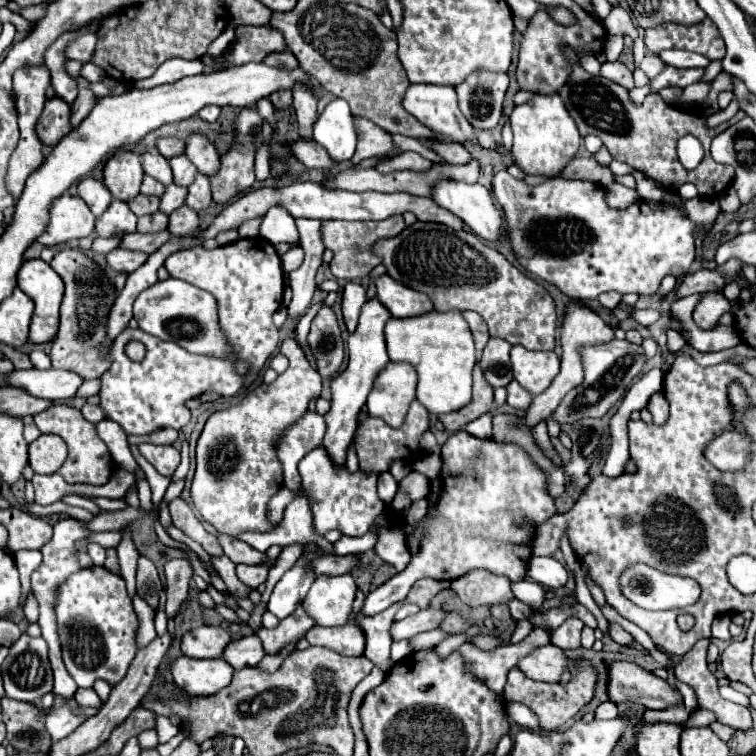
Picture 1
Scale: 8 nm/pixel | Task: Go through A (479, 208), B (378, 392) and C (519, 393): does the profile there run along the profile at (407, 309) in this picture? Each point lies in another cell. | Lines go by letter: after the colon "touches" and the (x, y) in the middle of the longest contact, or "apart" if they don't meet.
A: apart
B: apart
C: apart

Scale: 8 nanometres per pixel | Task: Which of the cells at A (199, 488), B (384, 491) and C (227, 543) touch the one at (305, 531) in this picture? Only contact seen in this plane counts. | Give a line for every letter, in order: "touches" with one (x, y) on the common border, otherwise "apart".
A: touches (259, 532)
B: apart
C: touches (250, 545)

